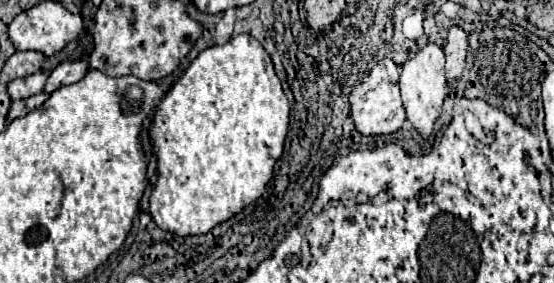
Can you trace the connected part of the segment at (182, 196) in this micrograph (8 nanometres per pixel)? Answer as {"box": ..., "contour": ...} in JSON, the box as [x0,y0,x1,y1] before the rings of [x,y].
{"box":[149,34,289,236],"contour":[[[239,34],[232,37],[223,46],[216,45],[199,52],[195,60],[191,62],[191,66],[183,72],[183,76],[163,96],[163,100],[155,112],[155,118],[153,118],[151,138],[155,140],[159,152],[157,152],[157,184],[155,184],[149,199],[149,213],[155,220],[155,224],[161,230],[177,234],[177,236],[201,236],[201,234],[207,234],[209,230],[213,230],[217,224],[221,224],[221,222],[229,220],[231,216],[235,216],[237,212],[241,212],[245,206],[253,204],[265,192],[267,182],[273,178],[275,162],[283,154],[287,130],[289,130],[289,100],[281,88],[281,80],[277,78],[277,74],[273,70],[273,62],[271,62],[267,50],[255,38],[247,34]]]}

